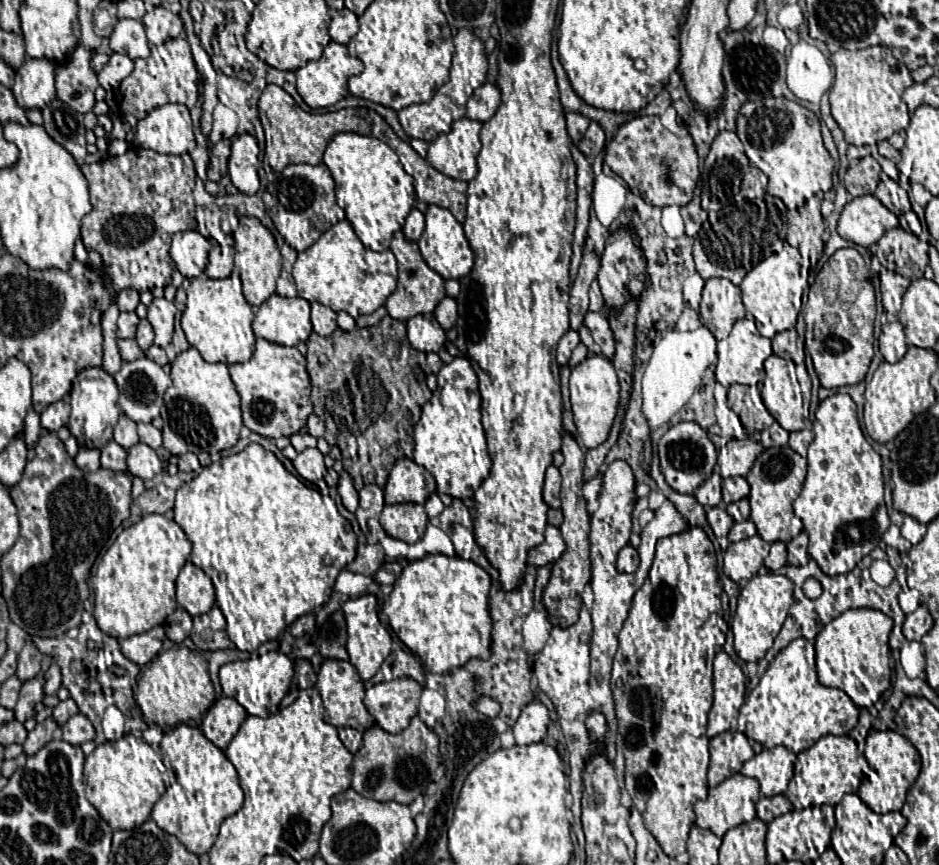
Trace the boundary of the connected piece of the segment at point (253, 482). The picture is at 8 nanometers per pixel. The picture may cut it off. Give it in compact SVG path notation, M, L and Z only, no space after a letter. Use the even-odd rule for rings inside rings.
M250 443L244 451L222 457L220 461L204 467L198 477L184 483L176 493L174 521L182 527L188 541L192 543L194 565L202 567L212 579L216 589L216 605L222 609L220 611L214 605L208 613L194 617L190 639L200 651L228 649L232 643L240 651L254 651L262 643L276 639L298 617L314 613L316 607L324 605L330 599L338 573L348 563L348 571L374 577L386 561L382 545L358 545L358 537L354 535L350 521L340 515L329 495L324 496L319 490L304 485L298 477L284 469L272 451L258 443Z

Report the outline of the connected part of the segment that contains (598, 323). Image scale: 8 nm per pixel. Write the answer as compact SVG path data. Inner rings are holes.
M588 311L586 317L584 317L584 325L590 329L594 341L602 347L602 353L606 357L612 357L614 355L614 335L610 331L610 325L608 325L606 317L602 313Z

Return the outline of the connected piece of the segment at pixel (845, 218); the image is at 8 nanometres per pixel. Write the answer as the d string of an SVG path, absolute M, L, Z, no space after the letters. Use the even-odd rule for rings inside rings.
M862 195L846 203L838 219L840 237L862 247L870 247L894 227L898 227L898 217L874 195Z

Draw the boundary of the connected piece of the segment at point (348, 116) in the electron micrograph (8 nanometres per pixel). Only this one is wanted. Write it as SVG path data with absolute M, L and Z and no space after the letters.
M268 85L258 102L258 112L265 135L266 159L274 171L292 163L318 165L330 139L340 131L360 133L358 109L340 109L334 113L308 113L278 85Z

